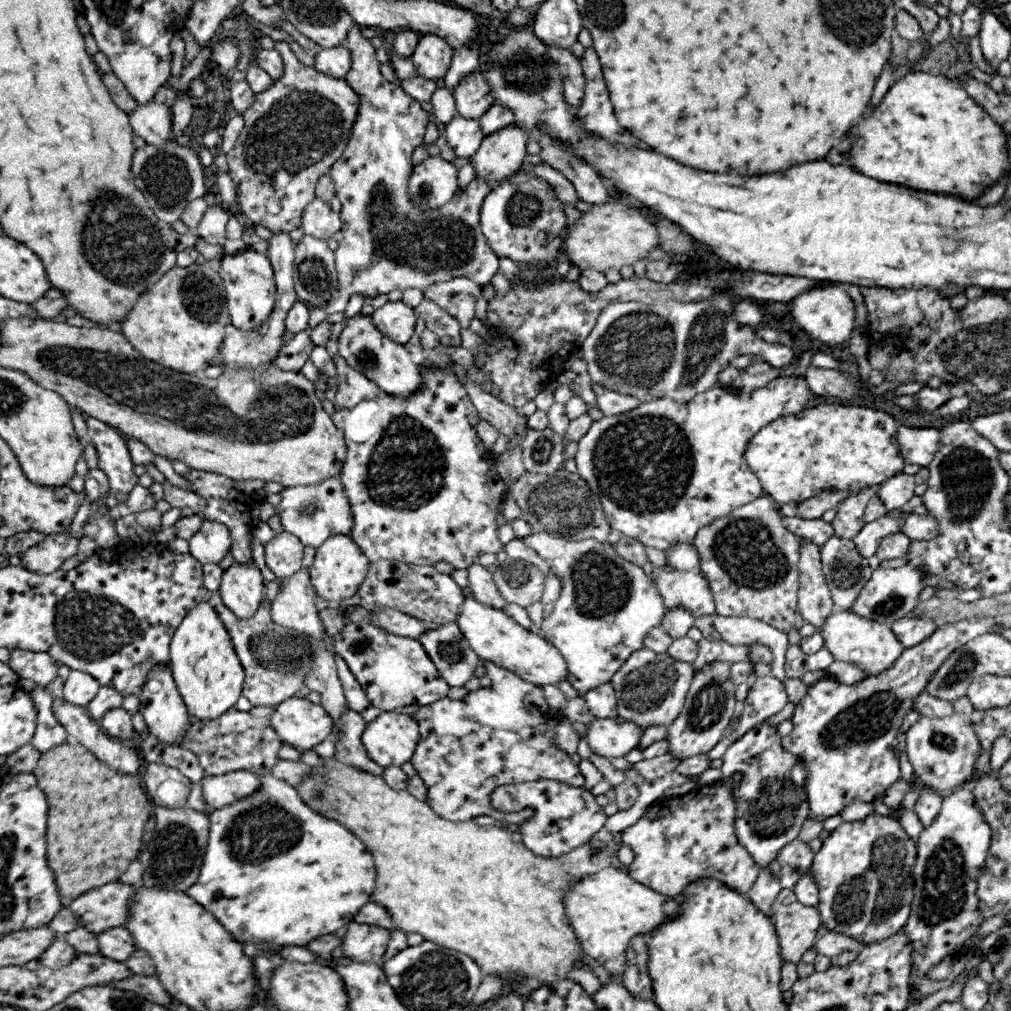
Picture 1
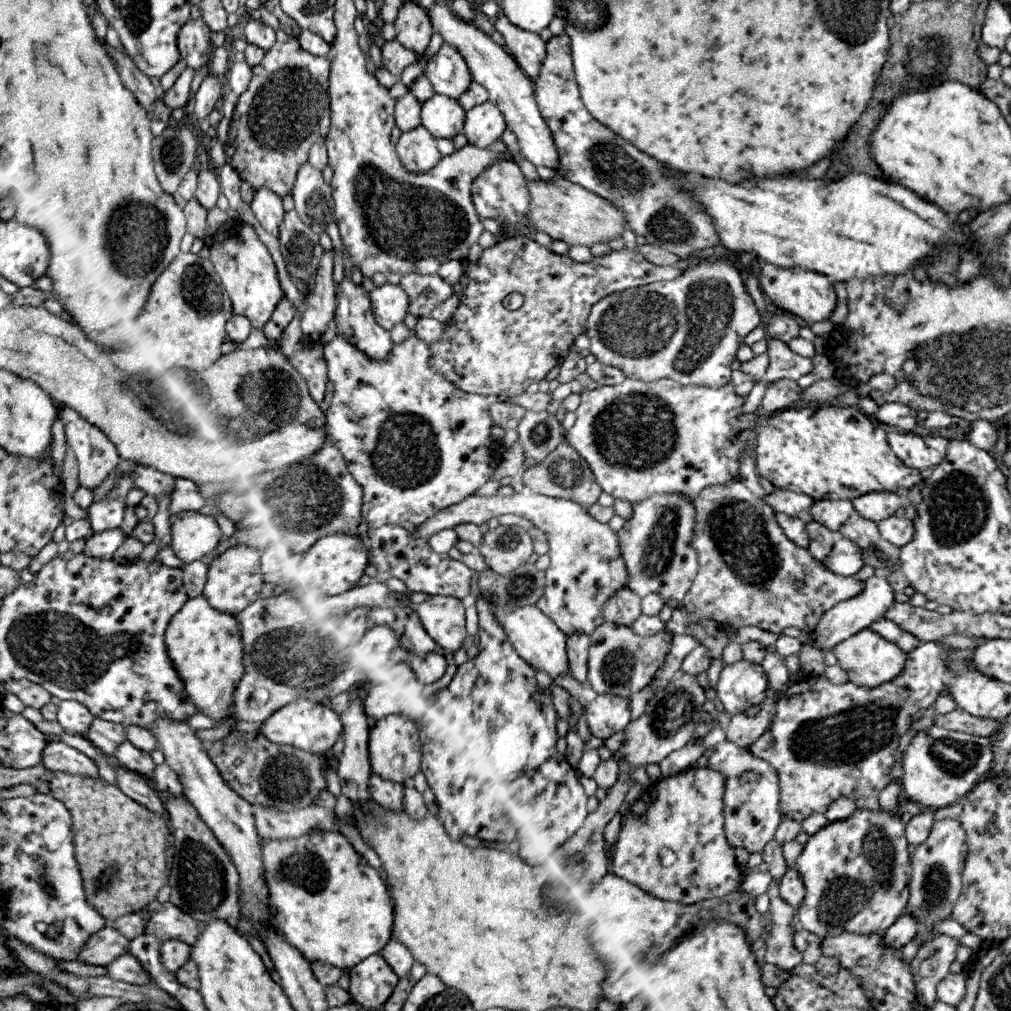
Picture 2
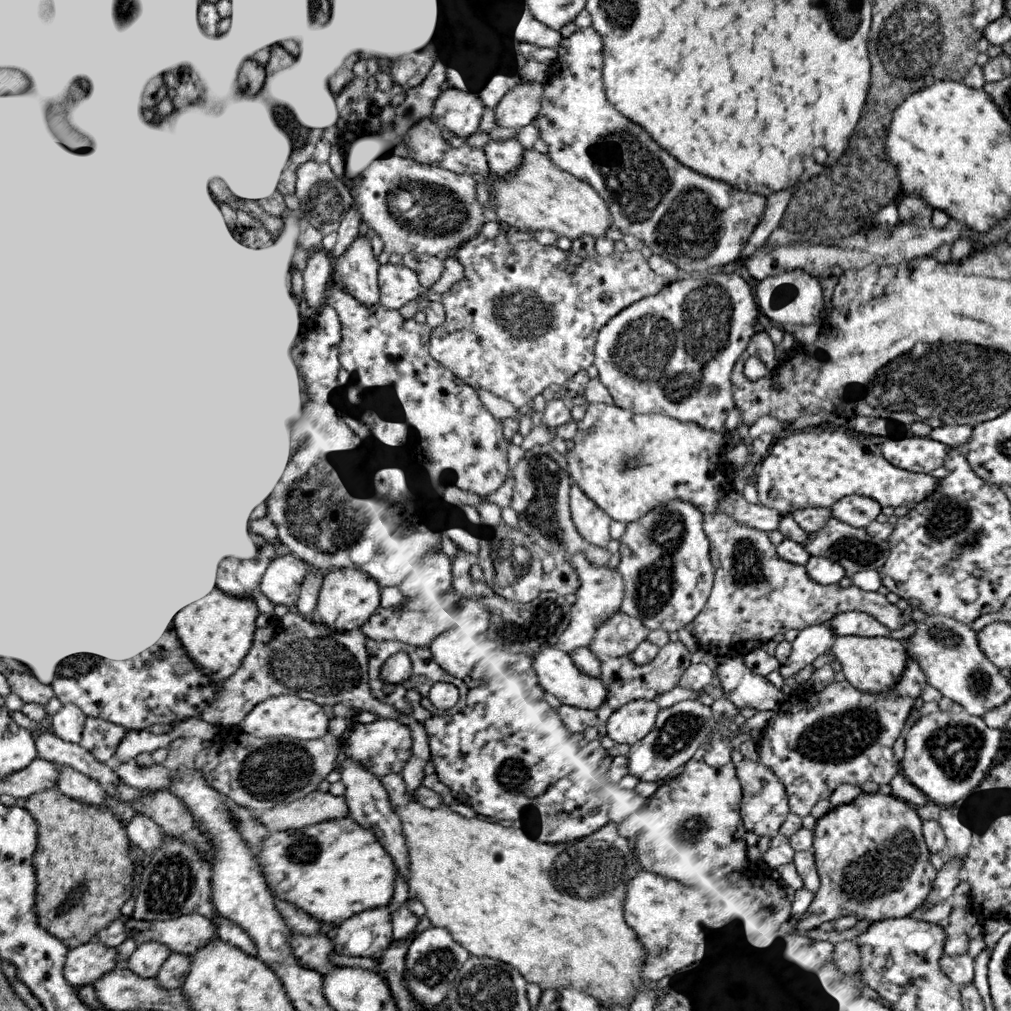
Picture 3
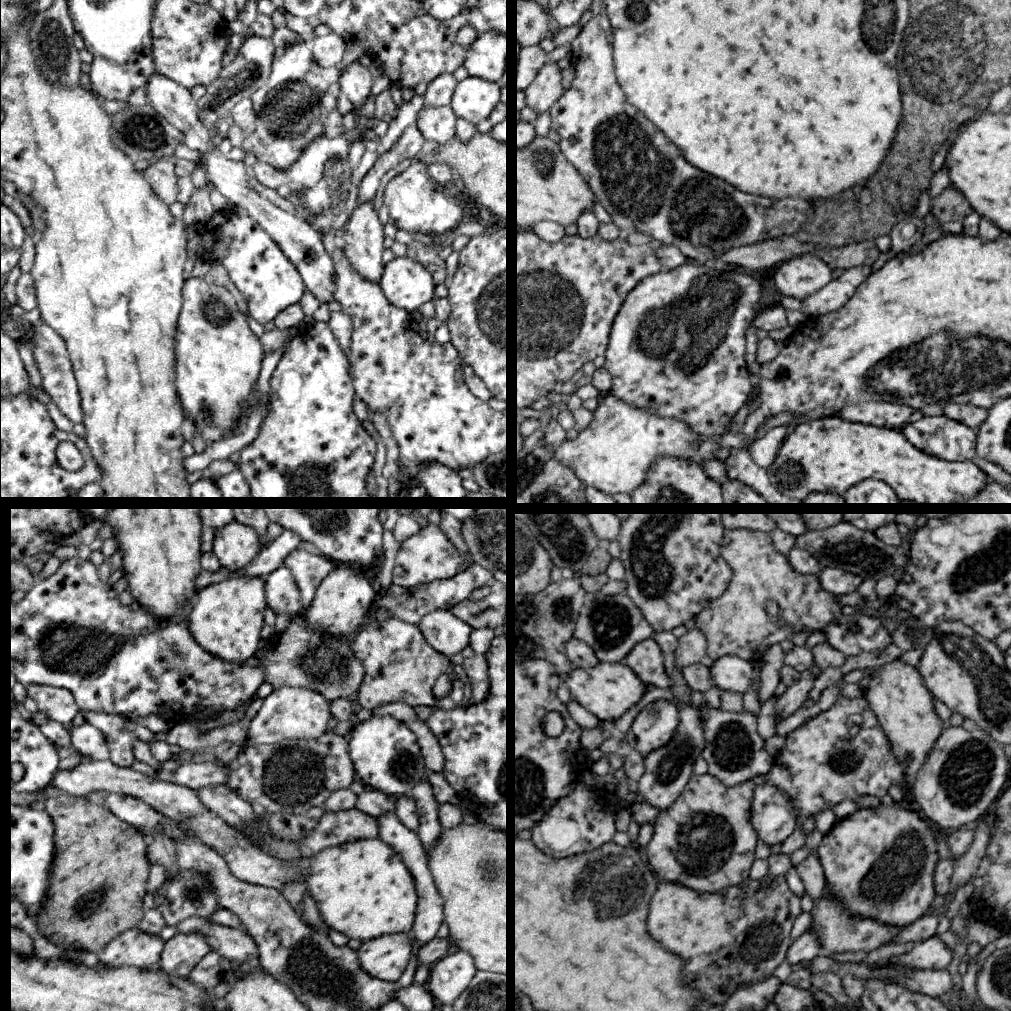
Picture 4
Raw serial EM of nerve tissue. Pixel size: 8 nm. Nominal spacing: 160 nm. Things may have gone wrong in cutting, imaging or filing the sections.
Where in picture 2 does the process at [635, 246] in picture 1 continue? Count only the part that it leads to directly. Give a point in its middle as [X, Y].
[568, 214]

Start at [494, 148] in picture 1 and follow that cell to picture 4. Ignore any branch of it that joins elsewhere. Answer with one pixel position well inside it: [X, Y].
[546, 89]

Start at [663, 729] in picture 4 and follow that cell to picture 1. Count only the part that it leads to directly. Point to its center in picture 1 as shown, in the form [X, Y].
[610, 737]

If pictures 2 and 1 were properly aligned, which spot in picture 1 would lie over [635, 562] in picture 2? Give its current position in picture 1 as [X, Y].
[655, 594]

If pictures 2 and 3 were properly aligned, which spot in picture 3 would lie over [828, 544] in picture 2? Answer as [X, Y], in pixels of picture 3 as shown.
[820, 552]

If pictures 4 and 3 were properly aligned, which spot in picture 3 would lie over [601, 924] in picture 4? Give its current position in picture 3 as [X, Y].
[591, 911]

